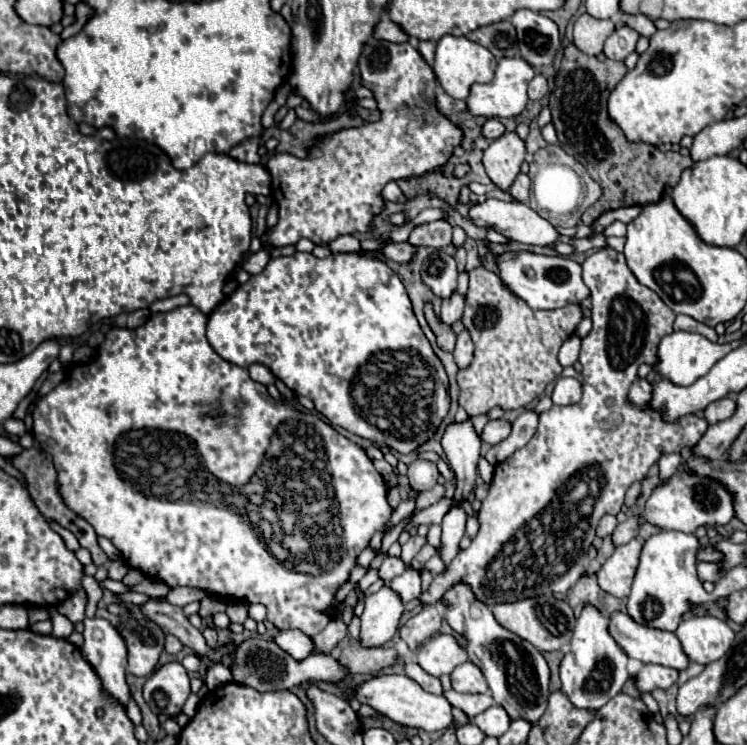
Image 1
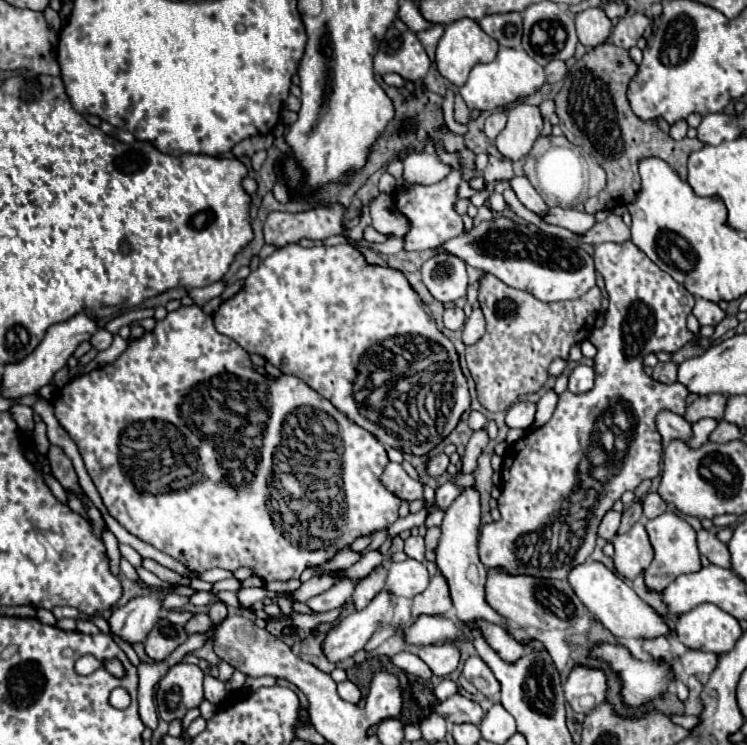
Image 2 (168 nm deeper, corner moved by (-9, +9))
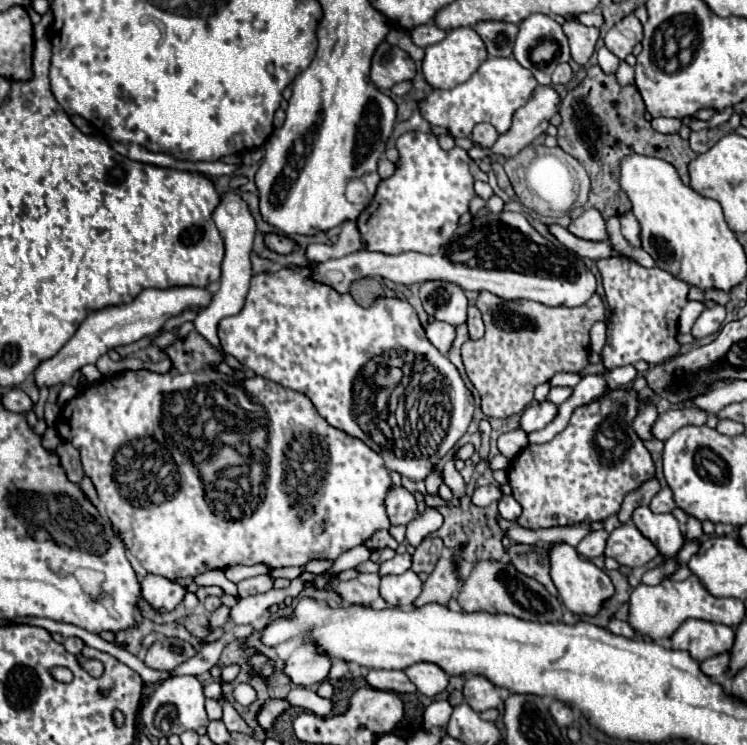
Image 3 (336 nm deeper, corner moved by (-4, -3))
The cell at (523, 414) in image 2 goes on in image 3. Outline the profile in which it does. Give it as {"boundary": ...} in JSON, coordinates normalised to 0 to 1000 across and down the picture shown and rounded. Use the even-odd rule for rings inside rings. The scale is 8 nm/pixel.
{"boundary":[[[724,540],[724,542],[716,542],[716,545],[705,545],[697,553],[695,574],[705,583],[714,580],[714,577],[724,577],[740,564],[743,556],[746,556],[746,545],[738,542],[738,540]]]}

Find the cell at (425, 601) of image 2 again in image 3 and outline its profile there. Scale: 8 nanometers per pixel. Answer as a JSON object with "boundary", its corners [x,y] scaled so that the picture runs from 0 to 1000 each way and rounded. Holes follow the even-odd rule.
{"boundary":[[[606,746],[590,749],[582,765],[574,770],[572,781],[566,784],[566,795],[561,797],[553,813],[564,816],[577,808],[601,813],[612,797],[612,789],[614,789],[614,776],[612,776],[612,765],[606,762]]]}

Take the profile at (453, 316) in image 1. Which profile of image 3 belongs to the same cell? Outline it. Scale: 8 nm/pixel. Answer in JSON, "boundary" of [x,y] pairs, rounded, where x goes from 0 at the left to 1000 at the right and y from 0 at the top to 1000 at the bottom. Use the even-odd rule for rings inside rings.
{"boundary":[[[580,430],[574,438],[572,438],[572,454],[577,456],[577,462],[590,472],[590,475],[598,475],[598,470],[604,467],[606,456],[609,456],[609,440],[604,435],[596,435],[596,432],[585,432]]]}

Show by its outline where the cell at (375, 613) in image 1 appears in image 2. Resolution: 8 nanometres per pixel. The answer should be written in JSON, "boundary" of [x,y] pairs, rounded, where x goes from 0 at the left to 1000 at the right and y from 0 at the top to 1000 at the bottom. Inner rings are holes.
{"boundary":[[[509,795],[487,819],[455,830],[431,862],[431,875],[442,889],[458,889],[474,881],[495,859],[498,848],[525,835],[522,795]]]}

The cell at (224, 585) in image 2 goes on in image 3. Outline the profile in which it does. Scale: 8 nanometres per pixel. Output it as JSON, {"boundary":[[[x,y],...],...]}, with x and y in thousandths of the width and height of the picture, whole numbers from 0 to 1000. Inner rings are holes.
{"boundary":[[[357,770],[341,773],[341,776],[331,776],[325,781],[320,781],[320,800],[331,803],[331,800],[341,800],[349,795],[360,795],[365,789],[365,779]]]}

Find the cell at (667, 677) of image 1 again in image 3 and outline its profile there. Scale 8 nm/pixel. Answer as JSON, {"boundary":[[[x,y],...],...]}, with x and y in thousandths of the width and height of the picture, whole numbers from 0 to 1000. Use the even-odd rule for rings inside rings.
{"boundary":[[[976,878],[946,883],[938,889],[938,902],[944,902],[944,907],[949,907],[954,915],[963,915],[973,899],[973,886],[976,886]]]}

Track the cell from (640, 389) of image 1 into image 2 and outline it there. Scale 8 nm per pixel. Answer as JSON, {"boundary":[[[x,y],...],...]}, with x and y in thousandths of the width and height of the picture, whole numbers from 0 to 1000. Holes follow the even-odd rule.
{"boundary":[[[894,483],[894,486],[881,486],[876,491],[876,502],[873,507],[886,513],[886,515],[900,515],[905,513],[905,499],[908,499],[908,489],[902,483]]]}

